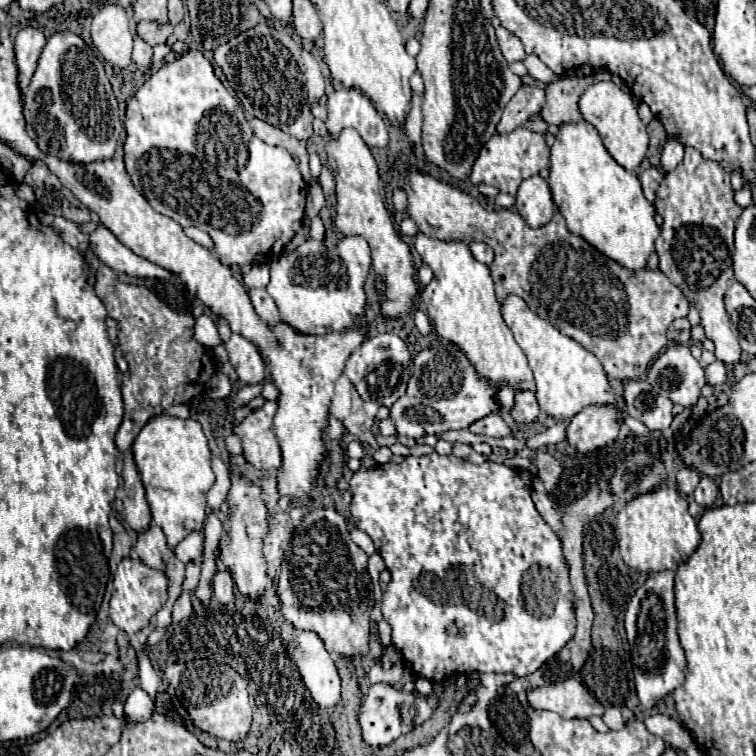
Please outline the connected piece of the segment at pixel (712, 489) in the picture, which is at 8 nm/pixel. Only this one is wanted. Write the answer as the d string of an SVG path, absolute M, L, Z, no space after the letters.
M703 476L701 482L699 482L699 486L697 486L697 490L693 492L695 502L697 502L701 508L709 508L709 506L715 502L717 494L719 494L719 488L717 488L715 480L709 478L709 476Z

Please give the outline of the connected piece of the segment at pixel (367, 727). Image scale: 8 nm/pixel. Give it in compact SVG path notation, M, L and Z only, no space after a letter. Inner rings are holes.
M373 684L367 692L367 696L361 702L361 712L359 712L359 724L363 728L363 740L371 746L385 746L393 738L399 738L401 734L407 734L413 730L413 724L425 722L431 716L431 706L425 696L417 692L403 692L397 690L393 684Z

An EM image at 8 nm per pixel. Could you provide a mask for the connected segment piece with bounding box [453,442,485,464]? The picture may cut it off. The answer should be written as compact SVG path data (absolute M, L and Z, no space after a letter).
M455 442L453 444L453 454L457 456L457 458L463 458L463 460L471 460L471 462L483 462L485 460L485 456L481 456L481 454L477 454L469 444L461 444L461 442Z

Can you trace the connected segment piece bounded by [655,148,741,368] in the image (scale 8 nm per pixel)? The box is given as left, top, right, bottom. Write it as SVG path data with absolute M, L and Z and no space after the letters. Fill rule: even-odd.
M687 148L683 162L665 174L657 190L655 208L663 216L661 234L655 242L659 268L699 310L701 326L705 328L705 336L715 344L717 360L731 368L741 360L741 346L729 326L723 292L735 282L729 246L733 246L735 220L741 208L733 202L729 174L717 162L705 160L695 148Z

